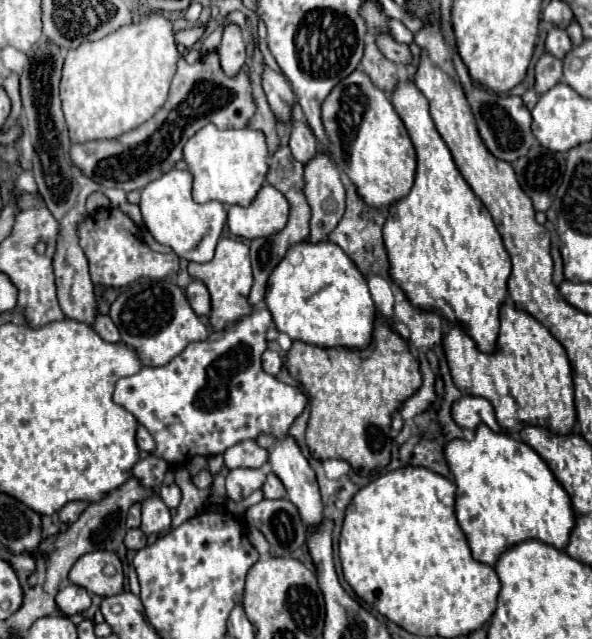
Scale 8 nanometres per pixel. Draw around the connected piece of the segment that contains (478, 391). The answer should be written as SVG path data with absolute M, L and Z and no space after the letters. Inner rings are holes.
M512 303L502 305L498 351L494 355L482 355L458 325L452 325L444 337L444 351L454 385L468 395L488 399L504 433L518 433L526 425L546 427L558 435L572 433L576 407L570 361L550 331L528 313L518 311Z

